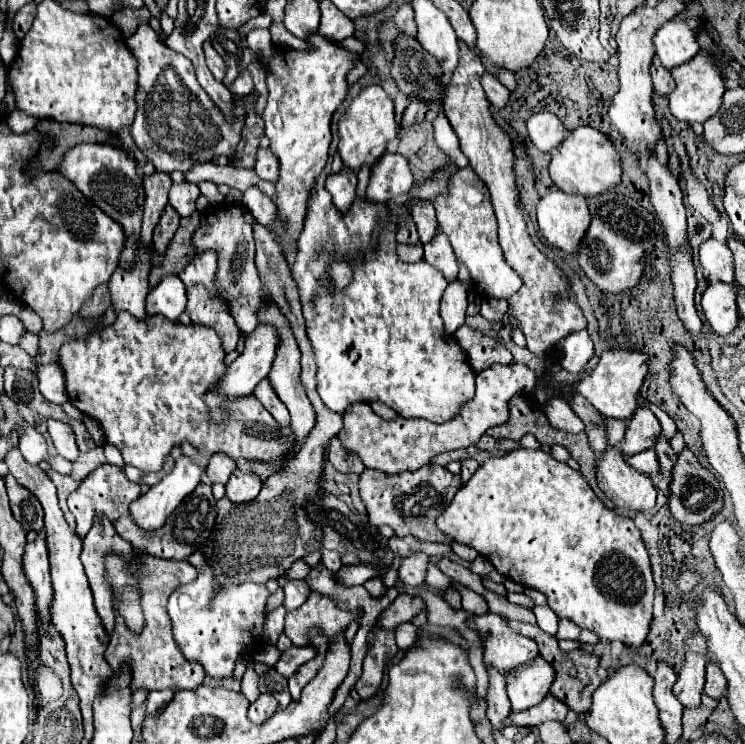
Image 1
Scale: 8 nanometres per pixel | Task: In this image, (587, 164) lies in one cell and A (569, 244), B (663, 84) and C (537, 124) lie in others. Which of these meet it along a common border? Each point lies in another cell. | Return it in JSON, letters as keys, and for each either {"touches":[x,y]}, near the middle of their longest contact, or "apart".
{"A":{"touches":[571,193]},"B":"apart","C":{"touches":[560,142]}}

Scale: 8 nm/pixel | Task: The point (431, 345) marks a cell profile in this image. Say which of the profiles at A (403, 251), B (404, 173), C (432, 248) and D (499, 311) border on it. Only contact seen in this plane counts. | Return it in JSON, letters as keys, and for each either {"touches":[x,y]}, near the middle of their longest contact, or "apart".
{"A":{"touches":[405,261]},"B":{"touches":[374,202]},"C":{"touches":[436,268]},"D":"apart"}

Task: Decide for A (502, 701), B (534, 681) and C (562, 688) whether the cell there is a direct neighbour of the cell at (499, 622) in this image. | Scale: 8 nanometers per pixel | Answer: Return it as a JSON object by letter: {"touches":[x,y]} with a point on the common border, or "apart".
{"A":{"touches":[497,670]},"B":{"touches":[521,664]},"C":{"touches":[525,636]}}

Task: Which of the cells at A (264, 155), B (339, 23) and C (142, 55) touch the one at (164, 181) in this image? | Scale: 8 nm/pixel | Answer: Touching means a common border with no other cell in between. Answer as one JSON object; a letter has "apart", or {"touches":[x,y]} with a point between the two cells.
{"A":"apart","B":"apart","C":{"touches":[163,171]}}

